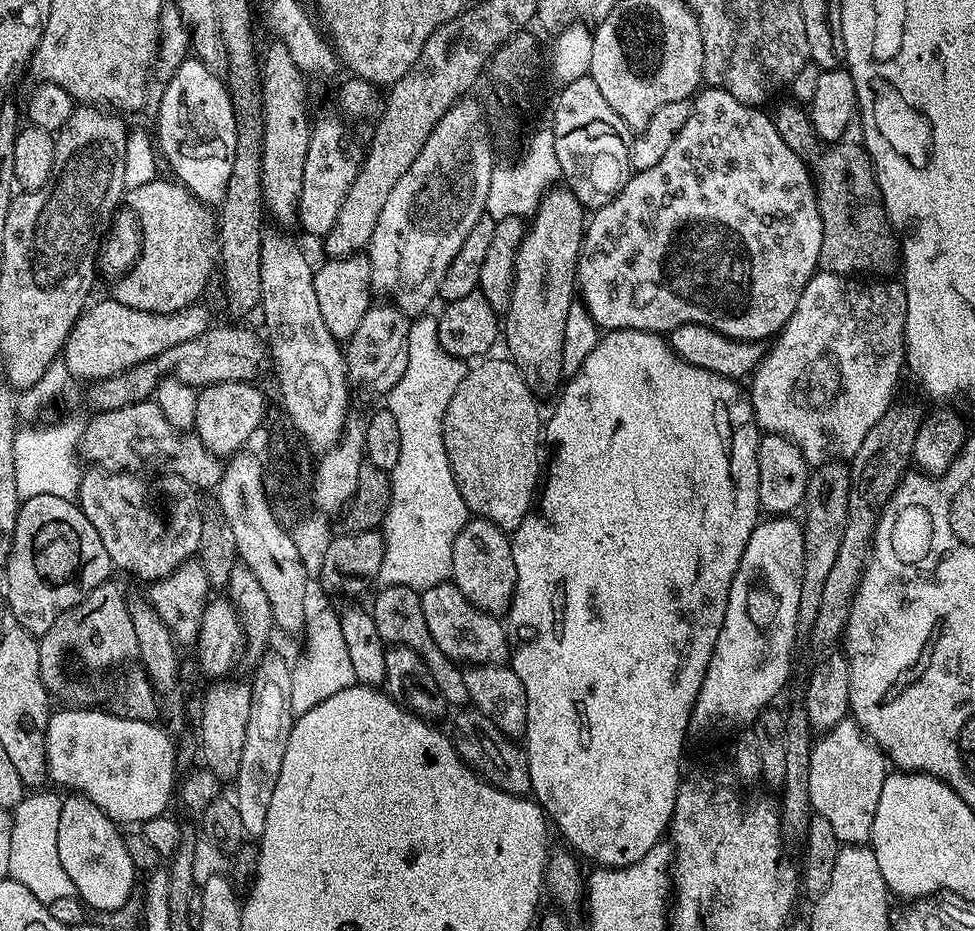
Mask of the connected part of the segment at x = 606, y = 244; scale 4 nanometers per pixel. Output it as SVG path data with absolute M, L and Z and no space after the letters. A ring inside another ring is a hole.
M705 87L691 101L692 113L690 118L686 118L686 126L682 126L682 130L678 130L678 134L674 138L674 142L670 142L670 150L666 150L666 154L662 154L662 159L650 166L650 170L642 170L629 176L626 186L622 186L622 190L610 202L606 202L606 206L595 209L591 213L590 219L587 221L584 230L584 242L580 245L580 262L578 265L578 296L585 307L588 308L590 318L594 320L600 330L611 330L614 328L633 328L634 330L646 330L647 332L658 332L667 334L673 332L678 326L683 324L701 324L707 328L713 328L715 332L721 332L724 336L729 336L735 340L754 340L757 342L765 341L779 333L784 327L785 322L790 318L790 314L794 314L794 306L798 306L798 298L802 298L802 290L806 286L806 282L810 282L810 278L816 271L820 263L820 251L822 250L822 218L818 210L818 202L816 201L816 185L814 177L805 164L804 159L798 154L794 154L794 150L790 150L790 146L786 146L786 142L782 142L782 134L778 134L778 130L774 126L771 115L759 107L751 104L743 104L738 102L738 98L734 98L730 94L726 94L726 90L721 88Z

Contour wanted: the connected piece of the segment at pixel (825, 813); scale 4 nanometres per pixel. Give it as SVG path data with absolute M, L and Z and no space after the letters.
M845 718L828 732L817 735L810 754L810 802L815 815L826 818L840 839L841 845L867 845L874 830L874 814L878 810L878 798L882 795L882 782L886 775L886 757L865 733L860 731L856 721Z

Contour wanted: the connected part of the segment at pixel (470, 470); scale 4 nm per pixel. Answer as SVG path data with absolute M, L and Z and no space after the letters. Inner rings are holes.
M484 358L473 363L466 378L458 382L458 390L454 390L454 398L450 398L450 406L446 406L444 411L444 445L458 482L458 490L469 513L473 517L494 522L494 526L511 534L533 511L534 497L542 480L542 416L540 420L540 408L536 405L539 404L538 397L532 393L530 386L526 386L518 366L508 358L490 359Z

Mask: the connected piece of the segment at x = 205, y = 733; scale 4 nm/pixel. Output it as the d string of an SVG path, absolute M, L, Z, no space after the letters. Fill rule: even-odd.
M220 678L216 684L204 696L204 705L200 708L200 744L198 752L204 756L203 767L207 771L213 772L221 781L231 781L238 774L238 765L242 763L242 746L246 742L246 722L250 722L250 690L251 683L233 678Z

